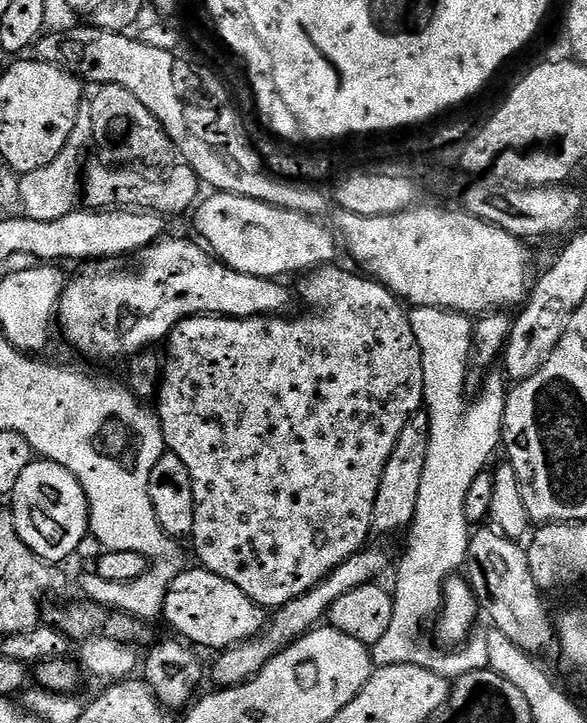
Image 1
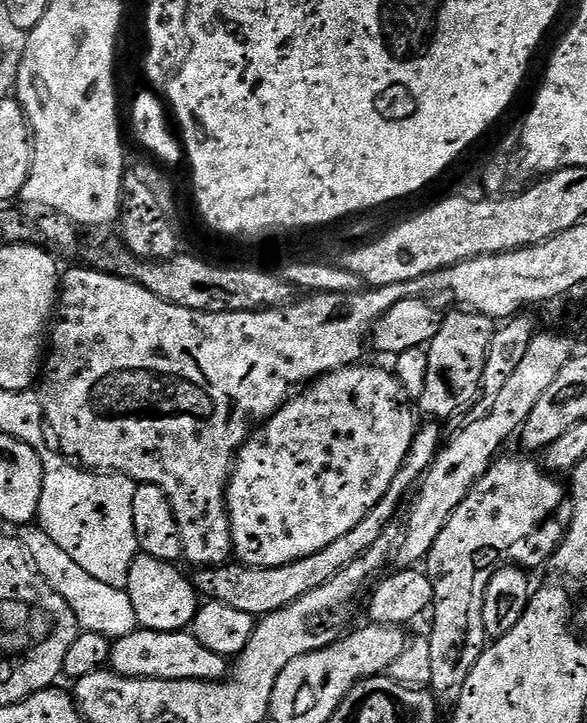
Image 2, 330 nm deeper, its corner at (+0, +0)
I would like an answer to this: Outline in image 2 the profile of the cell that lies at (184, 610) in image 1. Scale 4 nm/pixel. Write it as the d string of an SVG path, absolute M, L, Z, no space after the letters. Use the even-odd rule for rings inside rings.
M138 554L130 566L127 594L130 606L134 606L136 623L141 629L150 631L183 632L189 627L202 600L196 585L176 569L175 563L167 564L158 558Z

